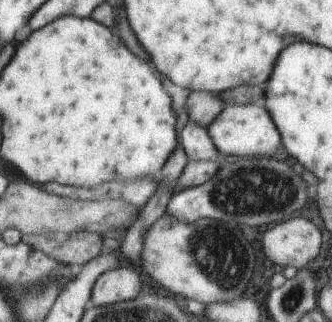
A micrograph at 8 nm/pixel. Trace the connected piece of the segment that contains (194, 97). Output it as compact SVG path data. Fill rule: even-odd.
M191 91L185 103L185 110L189 121L207 128L210 123L215 121L215 117L223 111L225 106L218 94Z

